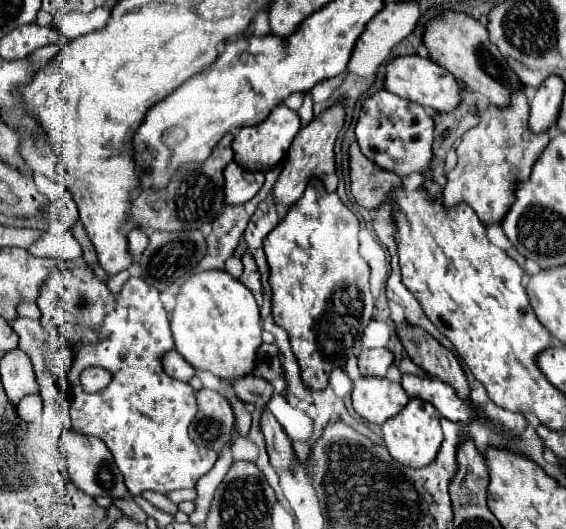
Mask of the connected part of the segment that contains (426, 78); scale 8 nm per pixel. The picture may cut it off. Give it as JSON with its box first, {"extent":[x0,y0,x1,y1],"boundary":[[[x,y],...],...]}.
{"extent":[384,56,462,112],"boundary":[[[398,56],[390,60],[386,66],[384,86],[388,92],[412,100],[424,108],[432,108],[436,112],[452,112],[462,102],[462,88],[454,80],[454,76],[436,62],[432,62],[430,58],[422,58],[422,56]]]}

